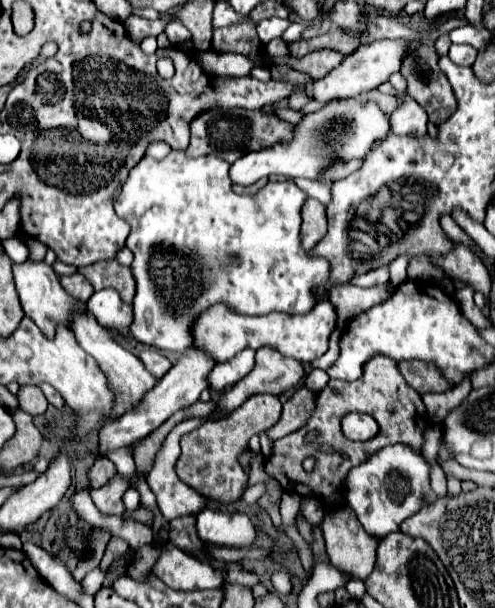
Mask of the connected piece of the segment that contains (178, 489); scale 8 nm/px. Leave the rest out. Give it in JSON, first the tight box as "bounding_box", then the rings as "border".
{"bounding_box":[147,413,214,522],"border":[[[212,413],[204,418],[194,418],[183,421],[181,424],[177,424],[177,426],[167,434],[167,438],[165,438],[161,450],[157,452],[155,466],[153,466],[153,470],[151,470],[149,476],[147,476],[147,484],[151,486],[151,490],[153,490],[155,498],[157,498],[157,506],[159,506],[159,510],[161,510],[161,514],[163,514],[163,518],[165,518],[167,522],[171,522],[173,518],[181,518],[181,516],[197,516],[199,512],[203,512],[203,510],[207,508],[207,500],[205,500],[205,496],[197,494],[197,490],[193,490],[191,486],[185,486],[185,482],[181,482],[181,480],[177,478],[177,474],[175,474],[175,470],[173,470],[173,464],[175,464],[175,460],[177,460],[177,456],[179,456],[181,452],[181,437],[184,434],[199,428],[199,426],[203,425],[213,417],[214,414]]]}

